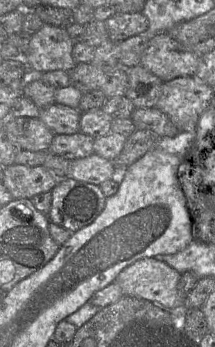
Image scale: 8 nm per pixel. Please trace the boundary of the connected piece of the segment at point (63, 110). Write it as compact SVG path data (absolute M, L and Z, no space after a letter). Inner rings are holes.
M53 103L41 109L40 119L55 135L72 135L80 131L79 109Z

